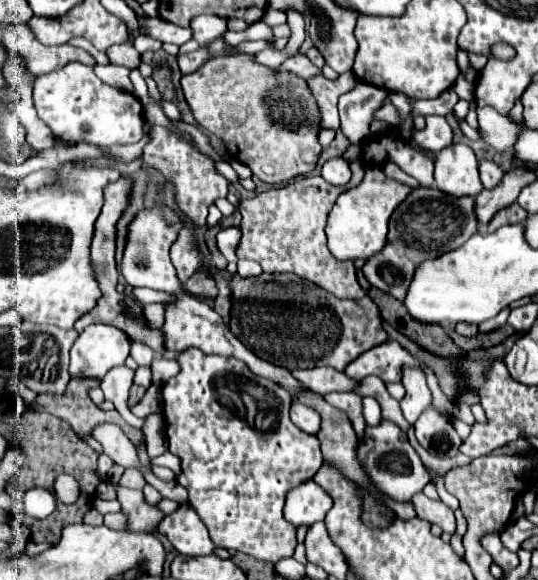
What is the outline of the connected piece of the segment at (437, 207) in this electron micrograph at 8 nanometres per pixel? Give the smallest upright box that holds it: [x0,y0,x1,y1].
[363,189,477,301]

